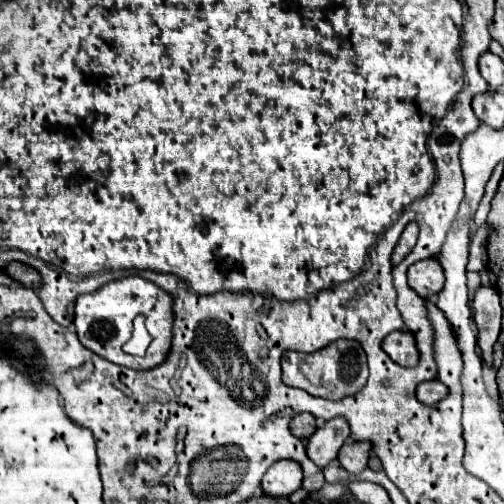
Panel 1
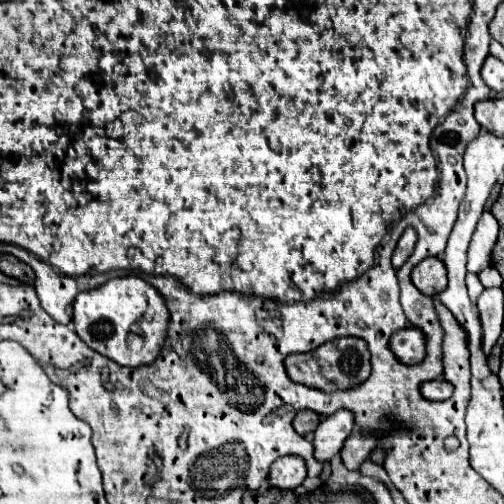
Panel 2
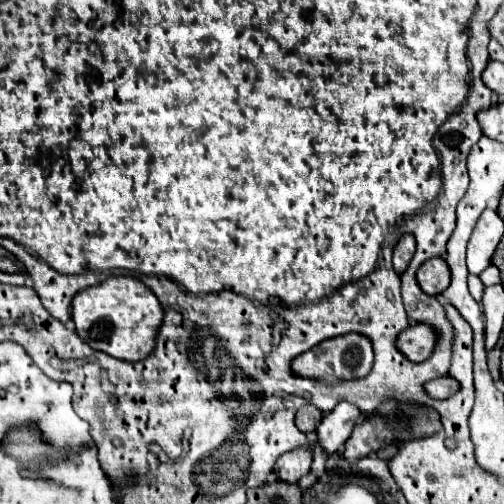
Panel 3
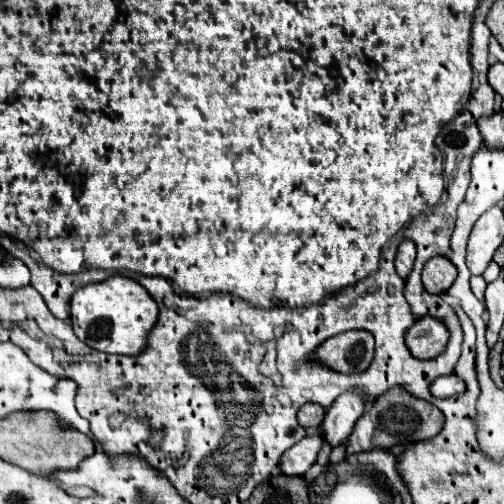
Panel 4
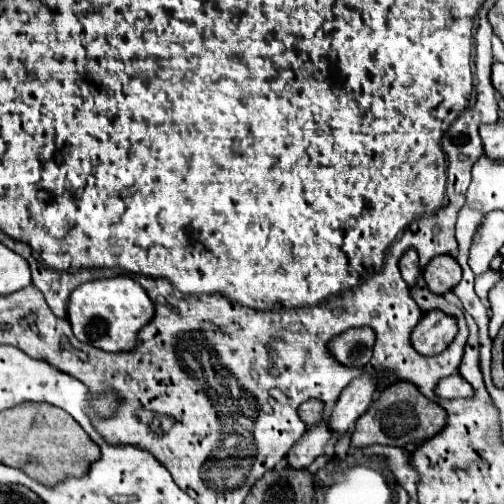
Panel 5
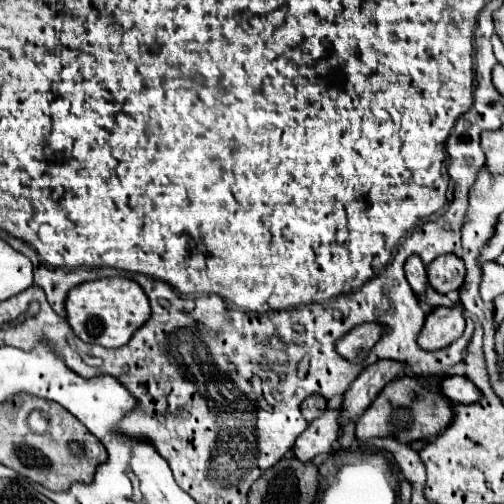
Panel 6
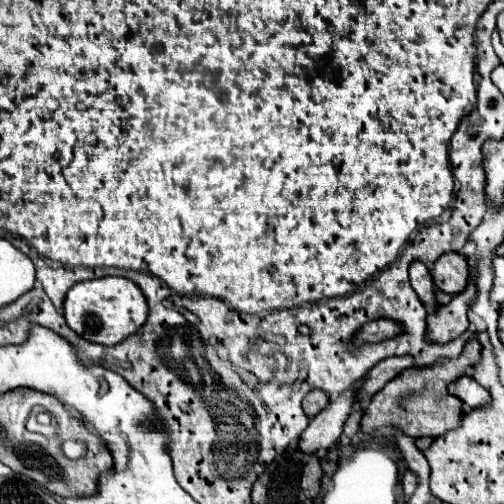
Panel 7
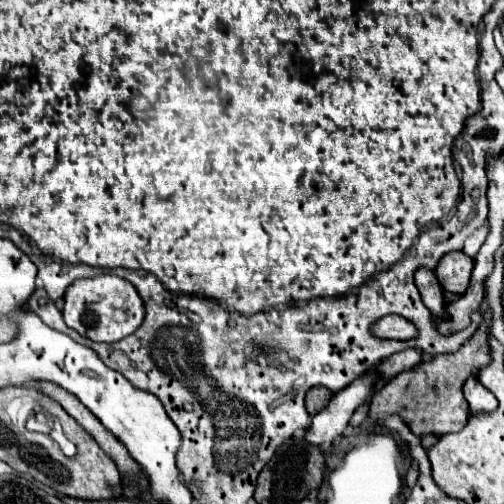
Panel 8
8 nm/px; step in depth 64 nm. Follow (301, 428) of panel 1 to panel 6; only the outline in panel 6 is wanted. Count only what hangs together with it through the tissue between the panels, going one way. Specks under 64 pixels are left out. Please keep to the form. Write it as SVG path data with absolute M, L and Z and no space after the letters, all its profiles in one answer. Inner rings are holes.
M310 396L310 398L306 398L306 400L302 402L302 406L300 406L300 412L302 412L302 416L304 416L308 422L312 422L312 420L318 418L318 416L322 416L324 410L326 410L326 400L324 400L322 396Z

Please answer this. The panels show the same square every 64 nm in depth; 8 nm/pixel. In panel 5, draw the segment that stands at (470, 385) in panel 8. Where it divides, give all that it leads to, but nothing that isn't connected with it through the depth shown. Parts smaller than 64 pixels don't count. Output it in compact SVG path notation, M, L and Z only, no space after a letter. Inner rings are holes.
M458 374L442 378L436 386L436 396L440 398L470 398L472 386Z

